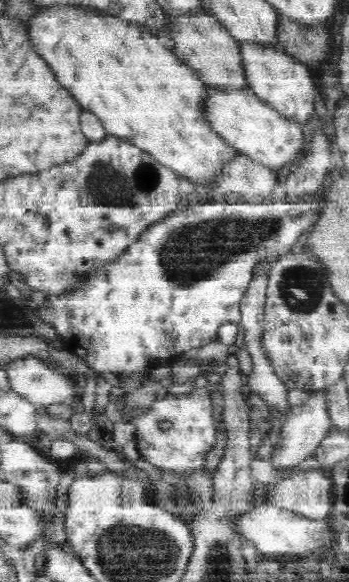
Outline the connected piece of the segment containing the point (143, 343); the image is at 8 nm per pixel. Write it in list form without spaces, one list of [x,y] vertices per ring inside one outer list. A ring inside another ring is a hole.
[[[322,186],[318,191],[311,194],[308,204],[286,201],[285,199],[273,200],[269,203],[227,202],[225,199],[215,196],[199,202],[199,206],[196,204],[188,205],[186,208],[172,212],[165,216],[164,219],[156,221],[151,227],[147,227],[143,234],[119,258],[108,262],[104,267],[98,268],[85,276],[85,282],[82,284],[82,287],[74,293],[48,295],[45,304],[39,308],[39,317],[52,322],[52,325],[61,335],[65,349],[69,350],[73,355],[81,357],[89,368],[93,368],[98,374],[105,371],[110,371],[115,375],[118,372],[129,374],[136,369],[149,374],[151,368],[169,366],[175,358],[185,351],[196,347],[203,347],[210,341],[217,340],[217,330],[222,324],[228,322],[238,324],[240,322],[241,303],[253,279],[260,276],[260,272],[264,270],[265,266],[269,266],[280,256],[289,253],[291,248],[295,246],[299,234],[305,231],[311,231],[313,224],[321,216],[321,210],[325,208],[325,200],[329,200],[325,194],[327,194],[327,191]]]

